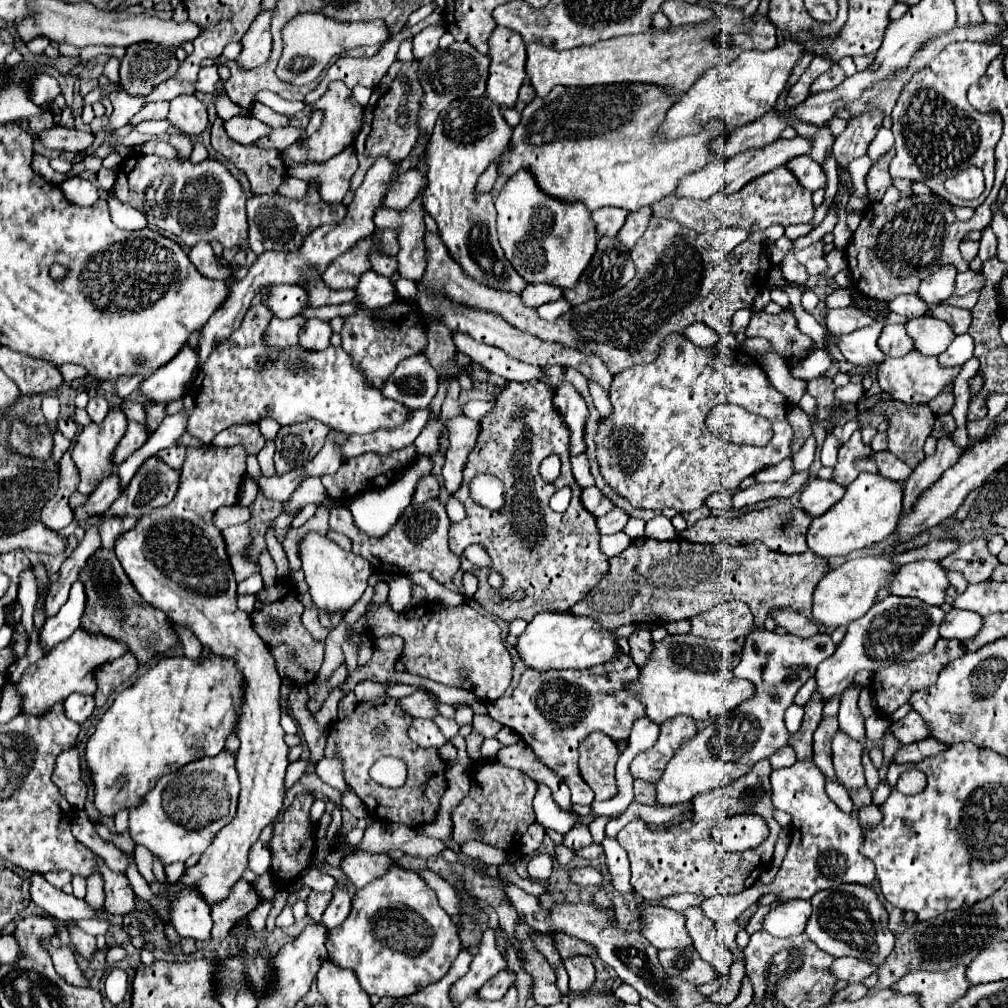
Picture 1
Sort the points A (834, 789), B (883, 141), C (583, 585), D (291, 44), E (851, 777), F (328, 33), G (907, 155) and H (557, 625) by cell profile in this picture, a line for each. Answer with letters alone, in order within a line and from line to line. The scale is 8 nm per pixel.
A
B
C
D F
E
G
H

